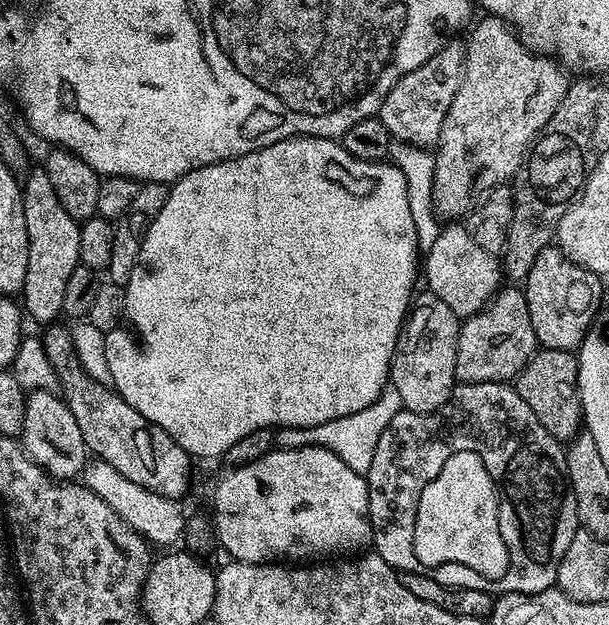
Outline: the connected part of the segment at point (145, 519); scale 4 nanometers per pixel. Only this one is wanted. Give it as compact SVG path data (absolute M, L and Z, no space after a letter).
M93 459L85 464L82 483L94 494L98 494L98 498L102 498L102 502L106 502L106 506L110 506L110 510L114 510L118 518L125 520L133 532L143 536L149 545L172 544L175 540L177 543L183 537L186 512L180 509L181 501L171 500L162 494L154 494L154 490L146 490L146 486L138 486L138 482L130 482L130 478L118 474L118 470L110 466L110 462Z

